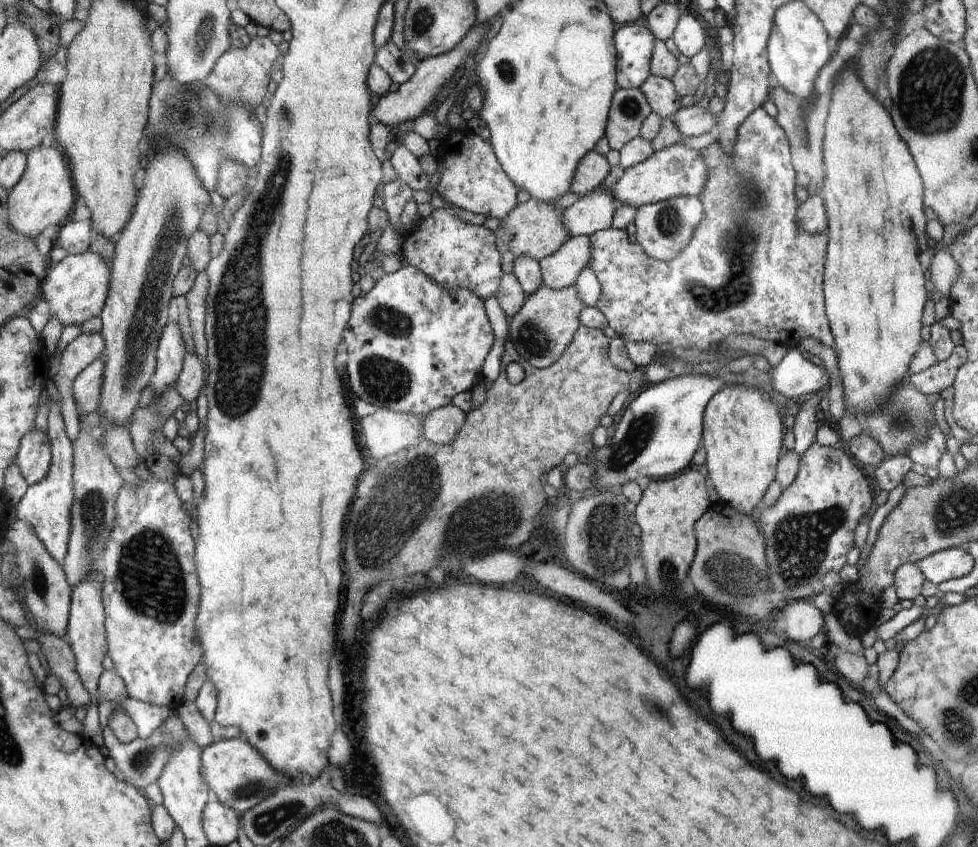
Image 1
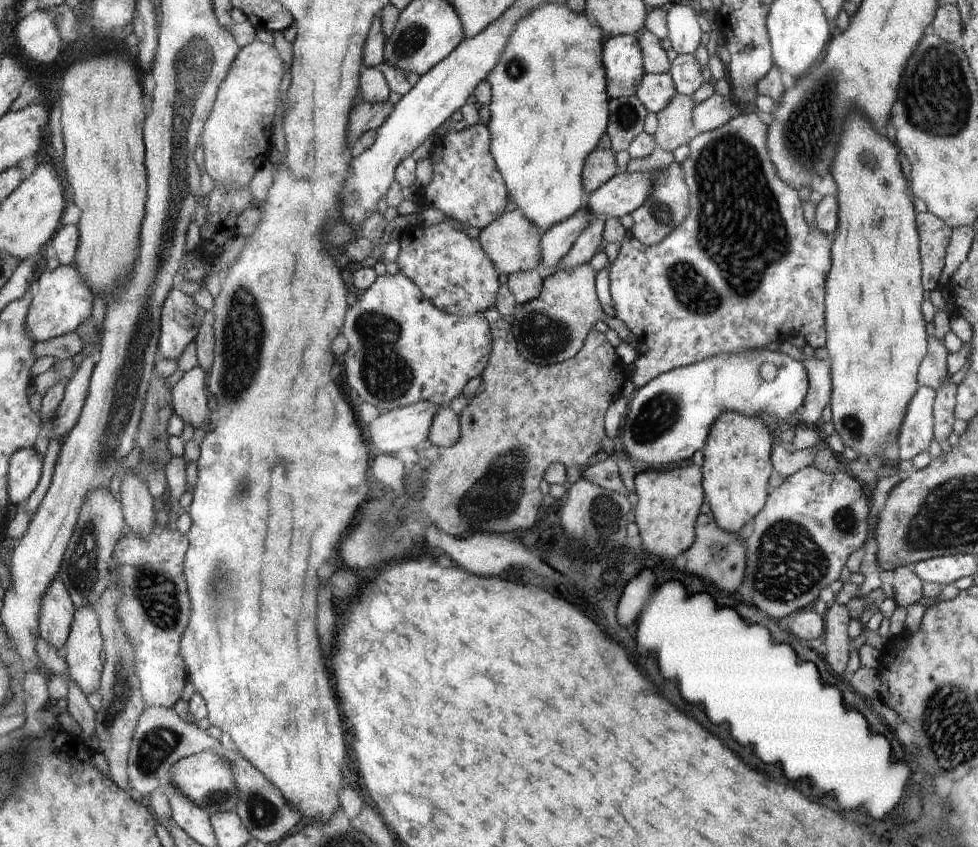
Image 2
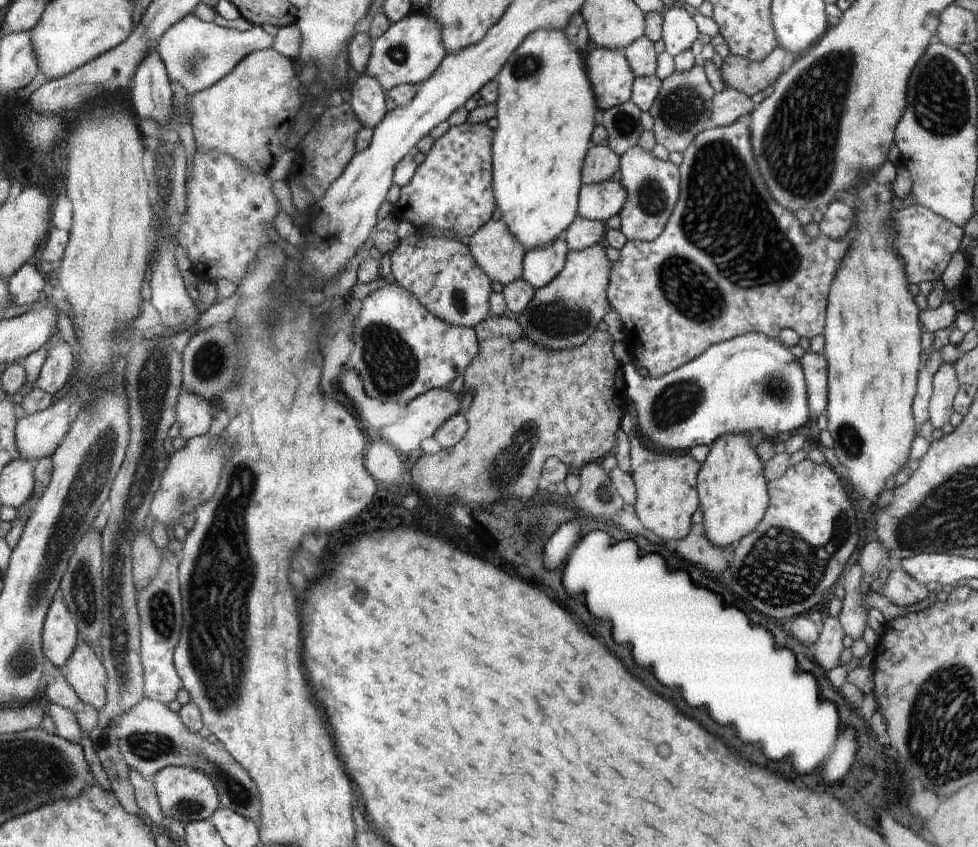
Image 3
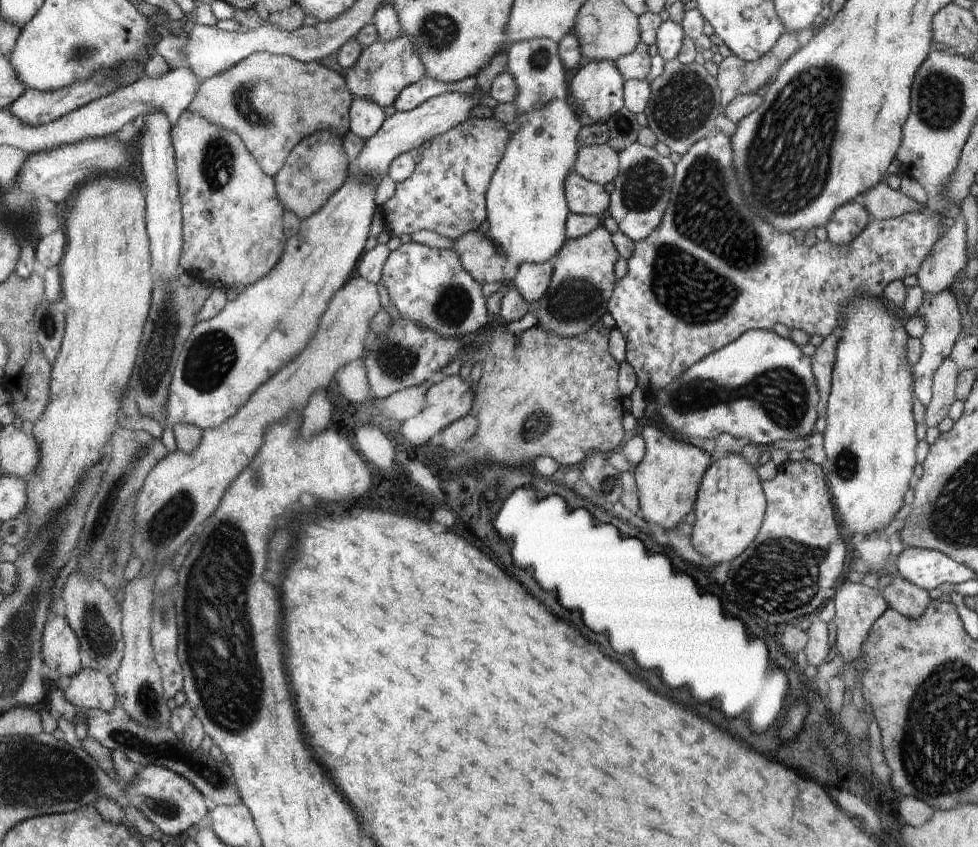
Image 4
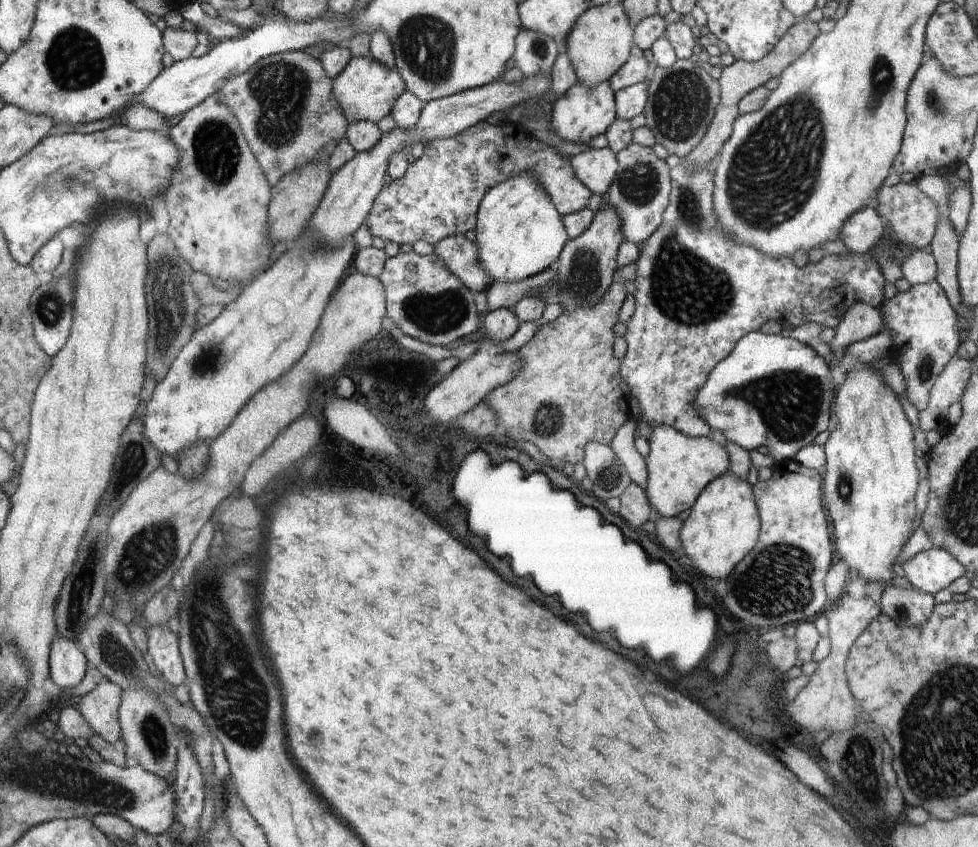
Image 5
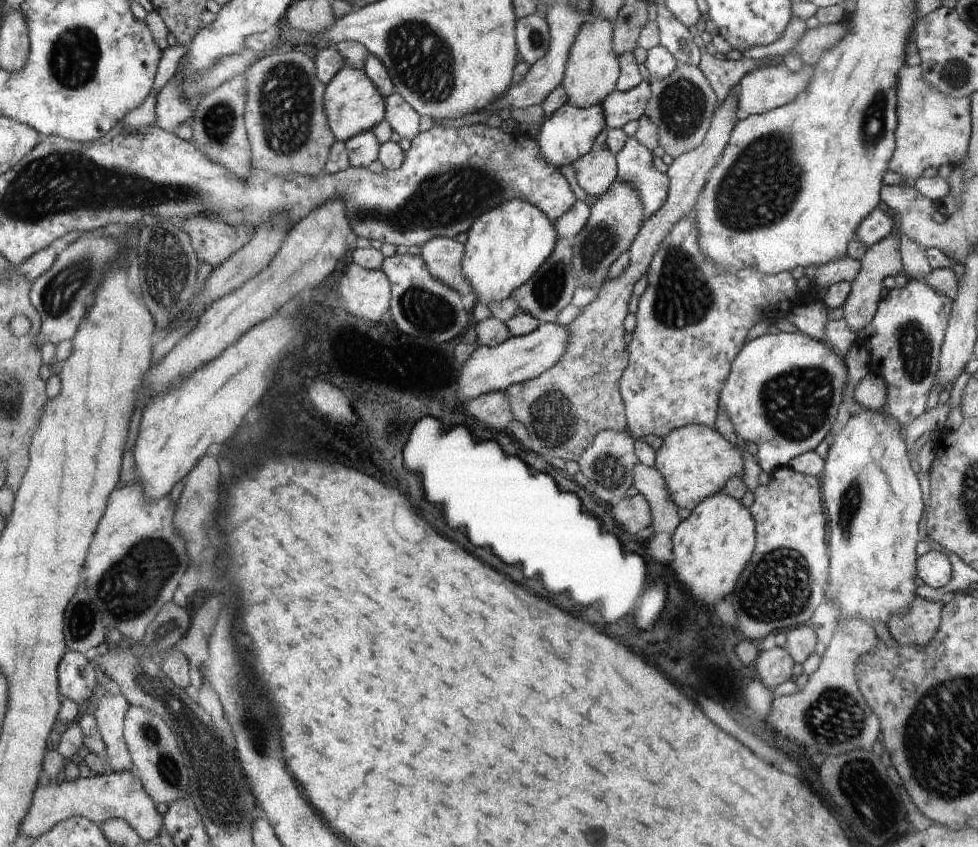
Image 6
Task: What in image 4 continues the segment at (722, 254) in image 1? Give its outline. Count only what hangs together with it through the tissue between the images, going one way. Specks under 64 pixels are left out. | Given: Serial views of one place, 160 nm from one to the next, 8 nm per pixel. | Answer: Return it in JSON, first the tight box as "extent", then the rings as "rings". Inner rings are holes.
{"extent":[607,131,949,402],"rings":[[[718,131],[714,136],[696,141],[680,161],[675,164],[675,177],[671,186],[670,200],[668,201],[663,222],[655,228],[650,236],[644,240],[635,242],[635,250],[632,256],[627,260],[627,273],[623,279],[620,279],[614,287],[614,292],[607,304],[607,312],[612,315],[616,321],[615,327],[621,330],[625,342],[625,360],[634,368],[636,382],[646,398],[654,402],[654,394],[659,393],[666,388],[675,378],[678,378],[683,372],[686,372],[693,364],[700,362],[709,354],[720,350],[727,344],[734,342],[742,333],[752,329],[764,329],[772,331],[775,324],[784,324],[789,330],[802,330],[810,337],[812,334],[818,334],[826,338],[838,330],[845,323],[845,309],[853,304],[857,297],[871,297],[878,299],[884,292],[887,284],[895,280],[902,280],[905,276],[916,274],[920,265],[925,261],[928,253],[933,249],[936,241],[939,241],[947,231],[949,221],[944,225],[938,222],[941,217],[936,214],[934,217],[927,217],[922,213],[908,213],[895,219],[884,219],[883,221],[874,221],[866,225],[866,228],[848,244],[838,246],[829,240],[823,245],[807,246],[796,244],[790,233],[781,233],[776,231],[773,226],[760,220],[760,215],[754,211],[754,207],[748,205],[743,197],[743,192],[738,179],[733,170],[733,150],[731,149],[731,137],[724,136],[722,131]]]}

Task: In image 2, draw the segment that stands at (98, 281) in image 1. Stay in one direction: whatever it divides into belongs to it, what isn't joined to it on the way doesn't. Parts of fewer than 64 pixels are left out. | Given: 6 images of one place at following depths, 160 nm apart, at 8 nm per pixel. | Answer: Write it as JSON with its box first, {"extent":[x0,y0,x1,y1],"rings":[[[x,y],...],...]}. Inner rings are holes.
{"extent":[24,265,96,344],"rings":[[[60,265],[54,271],[46,270],[33,285],[35,290],[24,321],[24,330],[34,344],[75,331],[77,326],[91,316],[96,297],[78,274],[75,266]]]}

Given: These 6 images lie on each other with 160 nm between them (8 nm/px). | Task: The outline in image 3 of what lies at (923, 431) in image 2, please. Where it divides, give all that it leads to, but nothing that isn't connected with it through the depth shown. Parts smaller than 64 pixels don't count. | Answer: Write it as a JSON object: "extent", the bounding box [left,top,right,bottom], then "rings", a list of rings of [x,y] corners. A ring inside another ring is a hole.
{"extent":[913,324,956,436],"rings":[[[955,324],[944,330],[933,332],[934,340],[929,350],[926,362],[921,365],[917,376],[917,391],[913,400],[913,415],[916,421],[915,436],[918,436],[920,426],[929,420],[929,404],[933,393],[933,376],[938,366],[943,363],[942,348],[948,342],[950,332],[956,328]]]}

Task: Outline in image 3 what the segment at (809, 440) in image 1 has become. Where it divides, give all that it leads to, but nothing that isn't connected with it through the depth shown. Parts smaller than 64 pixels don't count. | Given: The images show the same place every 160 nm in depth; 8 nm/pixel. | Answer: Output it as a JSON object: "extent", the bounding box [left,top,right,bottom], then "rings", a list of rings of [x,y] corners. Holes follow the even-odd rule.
{"extent":[799,352,827,416],"rings":[[[806,352],[799,358],[808,391],[808,404],[812,416],[827,410],[827,360],[823,354]]]}

